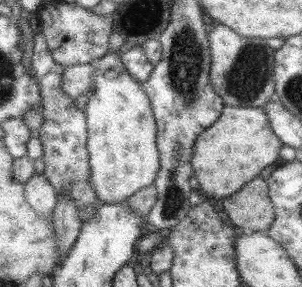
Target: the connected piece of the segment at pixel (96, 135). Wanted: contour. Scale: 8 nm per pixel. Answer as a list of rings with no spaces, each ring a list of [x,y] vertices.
[[[109,52],[92,62],[95,66],[93,75],[94,88],[86,104],[88,116],[88,150],[91,156],[91,184],[97,195],[105,203],[122,203],[131,200],[141,189],[156,183],[160,171],[160,150],[158,149],[158,126],[153,103],[145,92],[144,85],[129,73],[120,53]]]

